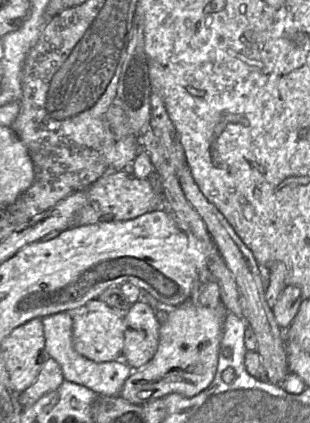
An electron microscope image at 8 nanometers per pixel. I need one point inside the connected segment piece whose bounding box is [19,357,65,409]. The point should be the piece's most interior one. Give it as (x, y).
(50, 377)

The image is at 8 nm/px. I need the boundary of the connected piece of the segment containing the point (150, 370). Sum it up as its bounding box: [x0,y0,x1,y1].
[119,300,225,405]

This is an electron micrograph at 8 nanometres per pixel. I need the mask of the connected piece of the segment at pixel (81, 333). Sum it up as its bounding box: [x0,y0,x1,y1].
[66,298,125,363]

